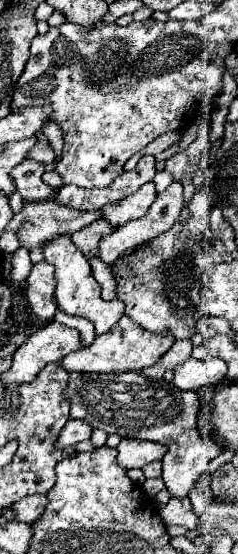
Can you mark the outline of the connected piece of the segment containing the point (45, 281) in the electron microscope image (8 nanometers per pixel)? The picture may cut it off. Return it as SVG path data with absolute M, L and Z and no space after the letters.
M46 261L36 263L26 279L26 299L32 311L44 321L52 321L56 313L54 285L54 267Z

